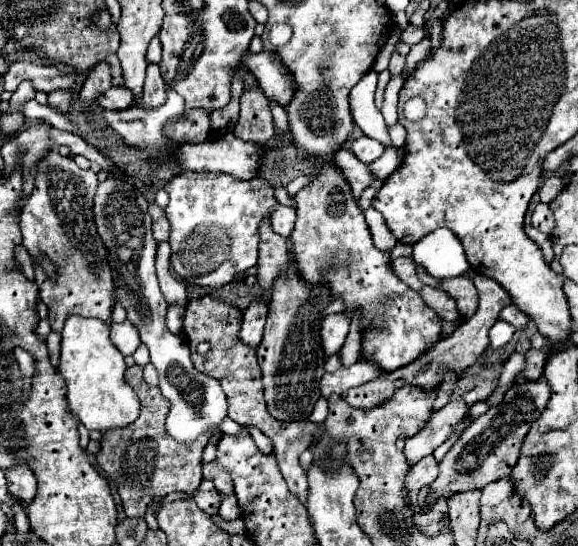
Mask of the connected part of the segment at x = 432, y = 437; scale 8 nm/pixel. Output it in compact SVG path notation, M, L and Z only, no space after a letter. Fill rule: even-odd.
M455 395L443 409L435 411L431 415L427 429L407 439L405 443L405 453L411 465L423 459L425 455L431 455L455 431L455 427L467 417L467 413L469 413L469 405L459 395Z

